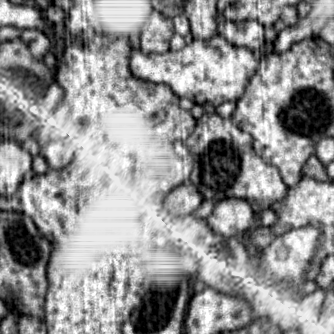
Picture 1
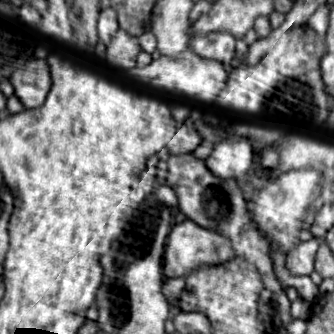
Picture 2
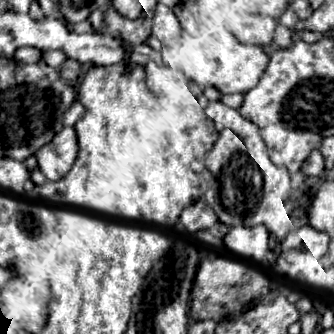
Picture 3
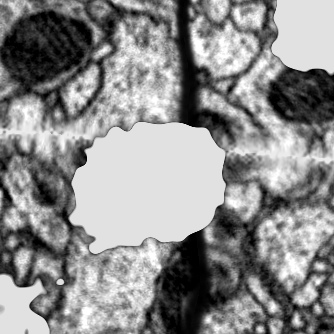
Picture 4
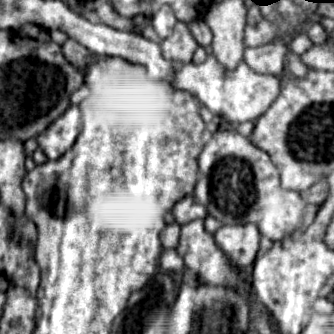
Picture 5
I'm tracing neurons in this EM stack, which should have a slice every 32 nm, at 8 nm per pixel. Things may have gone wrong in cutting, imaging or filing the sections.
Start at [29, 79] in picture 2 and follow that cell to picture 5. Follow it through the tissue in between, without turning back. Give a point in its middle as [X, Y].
[61, 137]

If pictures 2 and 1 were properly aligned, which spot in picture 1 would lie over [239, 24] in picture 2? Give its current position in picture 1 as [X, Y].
[266, 14]

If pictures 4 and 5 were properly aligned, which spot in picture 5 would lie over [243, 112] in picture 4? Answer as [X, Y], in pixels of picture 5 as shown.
[264, 153]

